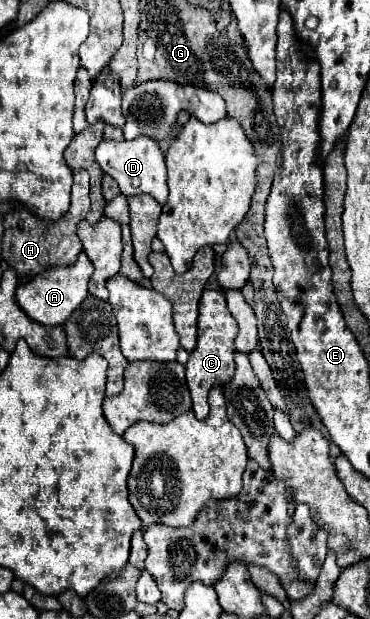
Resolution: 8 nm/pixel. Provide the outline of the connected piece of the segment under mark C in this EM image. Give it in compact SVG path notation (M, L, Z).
M205 290L199 302L199 338L195 350L189 354L187 362L187 386L193 398L193 412L199 420L205 420L209 414L209 404L207 404L207 392L213 386L223 384L229 380L235 372L235 362L233 362L233 340L237 336L237 322L233 316L229 316L229 308L225 304L225 296L221 290Z

